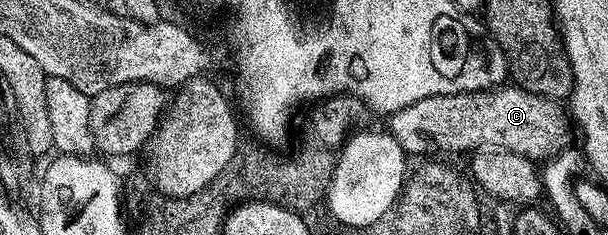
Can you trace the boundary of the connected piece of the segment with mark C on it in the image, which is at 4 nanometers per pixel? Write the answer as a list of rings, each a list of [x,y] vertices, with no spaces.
[[[506,84],[496,90],[476,90],[471,94],[427,96],[427,100],[419,100],[388,115],[387,122],[388,133],[399,140],[409,156],[425,154],[429,146],[434,146],[437,150],[468,152],[492,148],[532,160],[548,160],[570,149],[571,118],[566,107],[560,101],[532,94],[516,84]]]

